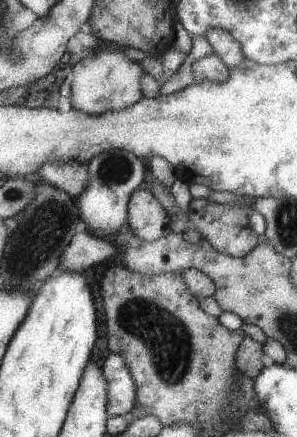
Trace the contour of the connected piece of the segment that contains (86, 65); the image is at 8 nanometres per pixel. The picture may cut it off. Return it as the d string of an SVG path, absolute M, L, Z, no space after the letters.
M120 47L93 49L94 54L80 58L76 64L71 66L74 76L71 83L70 106L82 114L88 116L100 116L104 112L114 112L129 108L141 101L138 80L142 76L143 69L124 56Z

